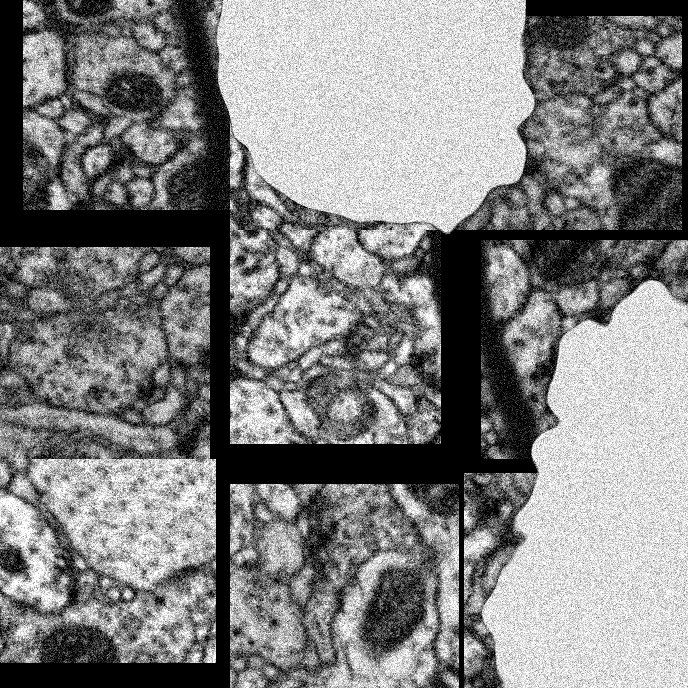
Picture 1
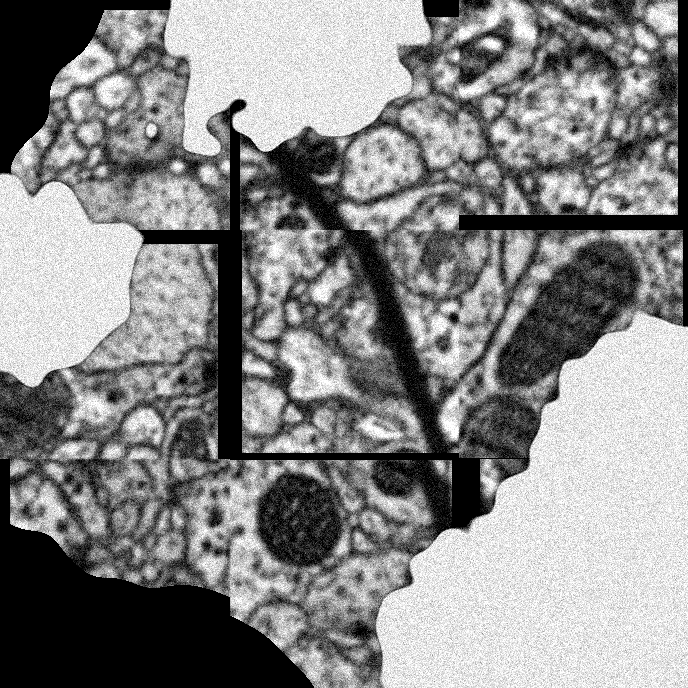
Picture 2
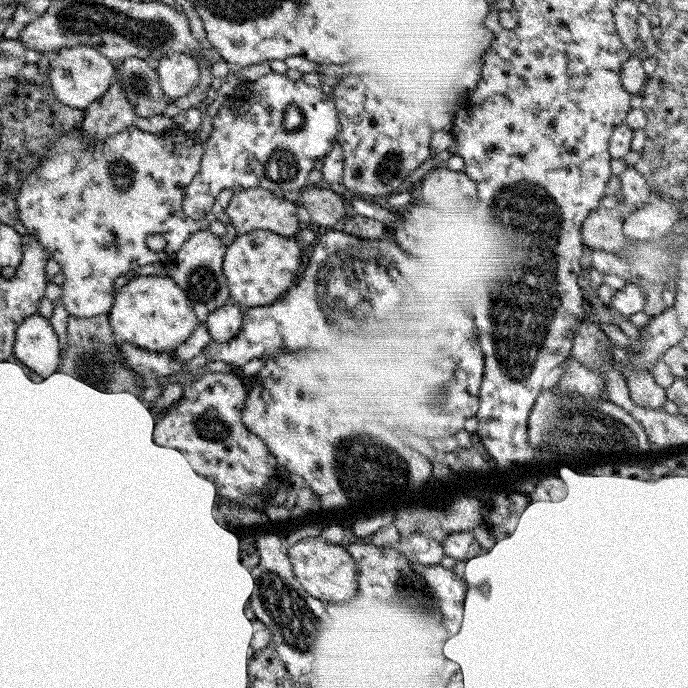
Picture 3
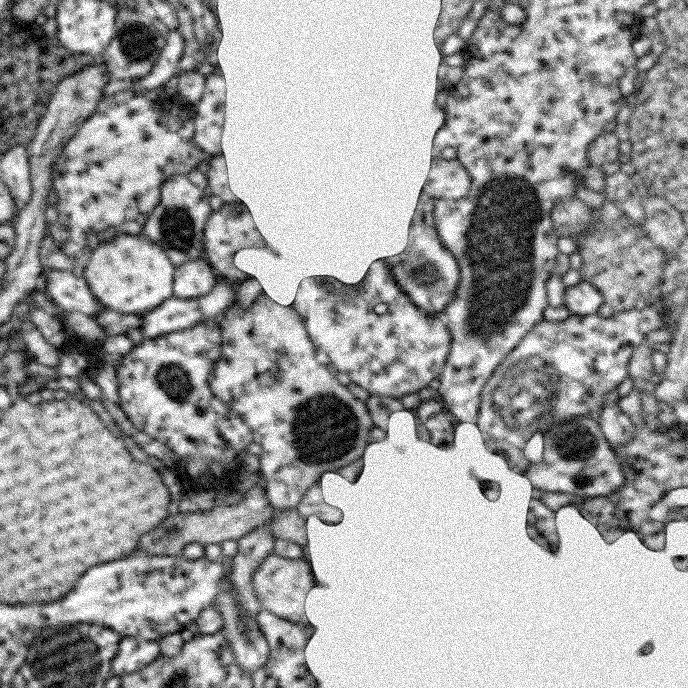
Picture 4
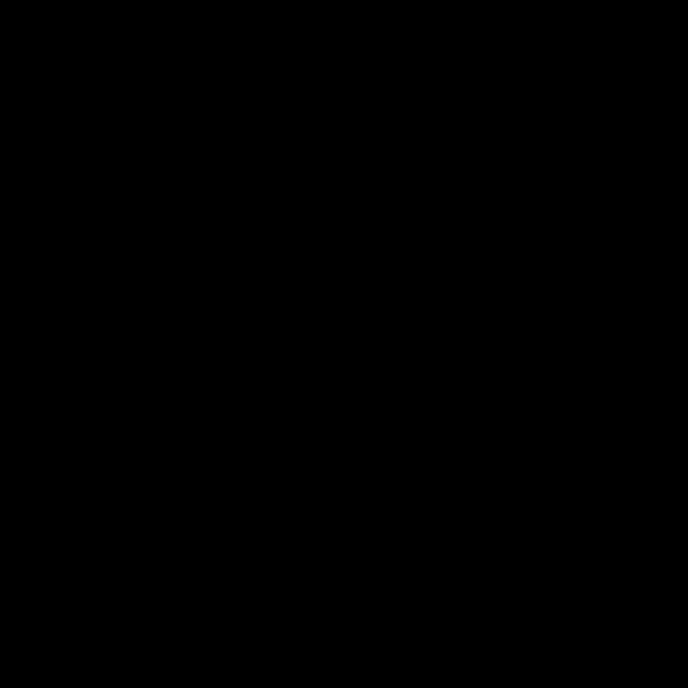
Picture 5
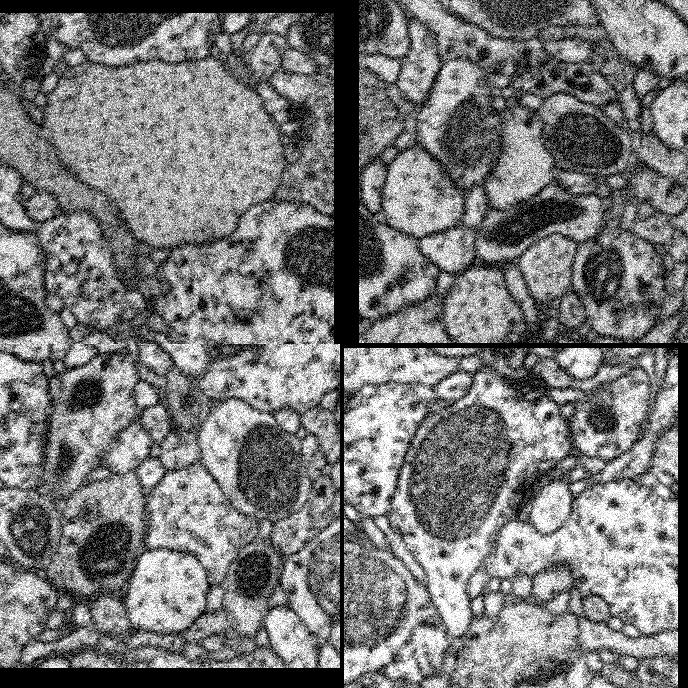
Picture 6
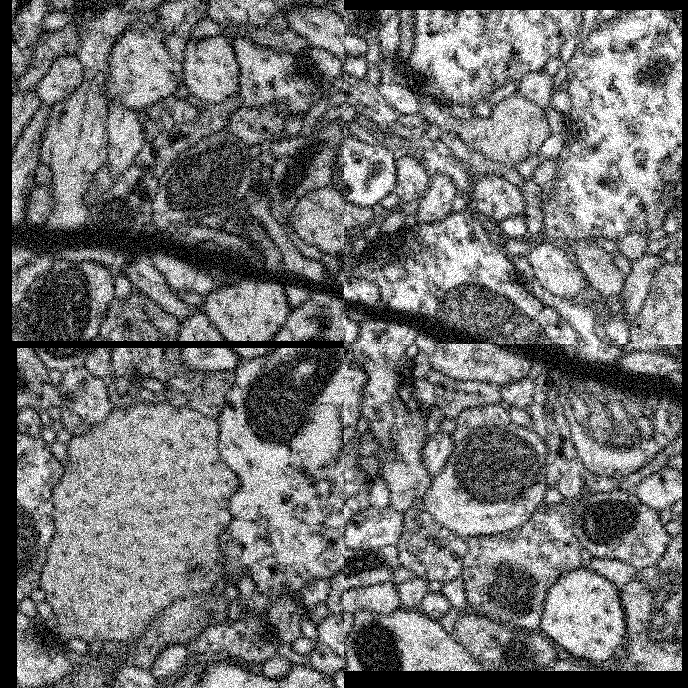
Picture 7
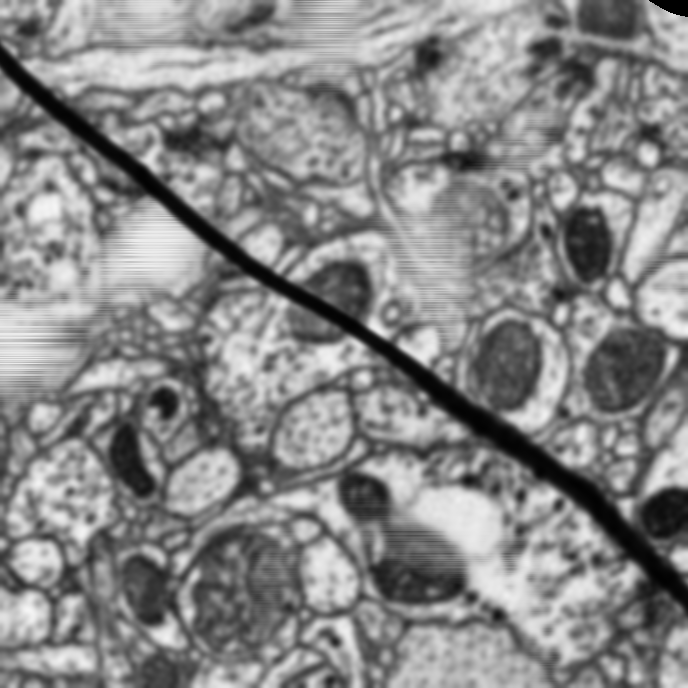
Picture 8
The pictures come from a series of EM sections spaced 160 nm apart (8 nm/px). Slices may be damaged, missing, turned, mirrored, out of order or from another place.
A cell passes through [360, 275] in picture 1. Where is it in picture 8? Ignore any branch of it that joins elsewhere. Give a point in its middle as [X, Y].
[213, 475]

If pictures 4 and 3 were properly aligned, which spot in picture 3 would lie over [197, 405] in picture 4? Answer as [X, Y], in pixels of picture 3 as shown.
[237, 444]

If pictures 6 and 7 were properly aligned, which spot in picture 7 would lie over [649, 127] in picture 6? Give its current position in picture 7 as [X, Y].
[218, 103]

